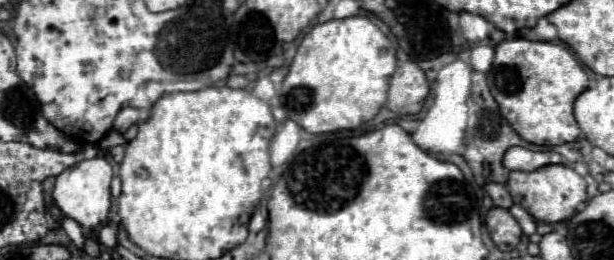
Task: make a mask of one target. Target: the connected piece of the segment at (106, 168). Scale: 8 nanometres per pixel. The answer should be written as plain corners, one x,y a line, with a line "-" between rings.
92,158
82,160
74,166
70,166
66,172
62,172
56,178
54,186
54,202
60,208
60,212
72,220
76,220
82,228
96,228
108,218
110,210
110,180
112,180
112,164
104,158

